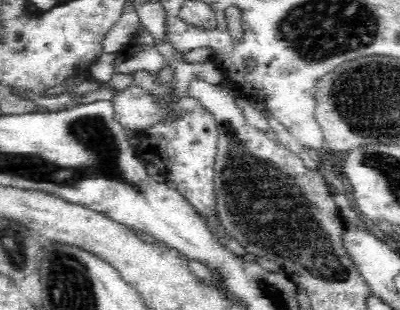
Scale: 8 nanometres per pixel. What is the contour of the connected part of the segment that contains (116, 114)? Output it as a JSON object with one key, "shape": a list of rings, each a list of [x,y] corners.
{"shape":[[[134,85],[117,91],[110,100],[110,105],[112,105],[113,120],[128,131],[148,128],[161,118],[152,97],[146,97]]]}

